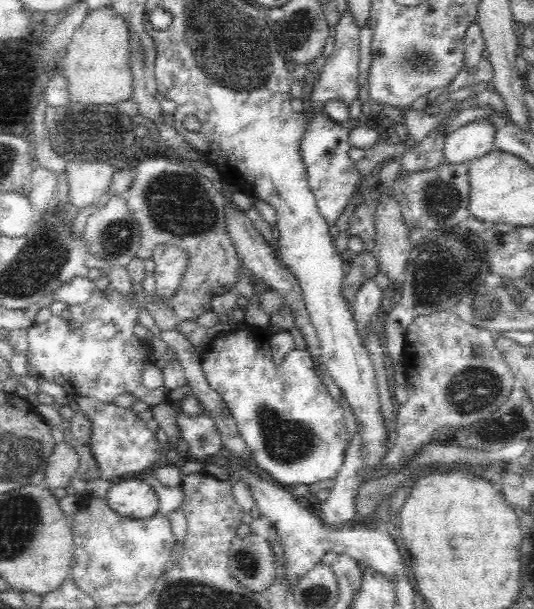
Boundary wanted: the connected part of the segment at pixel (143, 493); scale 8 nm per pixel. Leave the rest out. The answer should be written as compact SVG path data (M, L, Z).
M129 478L109 488L106 503L114 514L130 519L148 519L159 510L154 489L141 478Z

